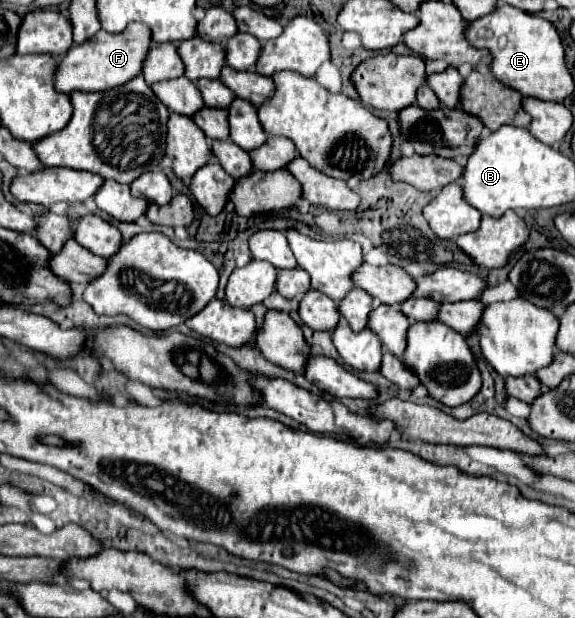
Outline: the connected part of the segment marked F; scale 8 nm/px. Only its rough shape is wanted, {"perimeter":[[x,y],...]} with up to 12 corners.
{"perimeter":[[99,29],[71,47],[55,89],[107,91],[141,73],[151,29]]}

